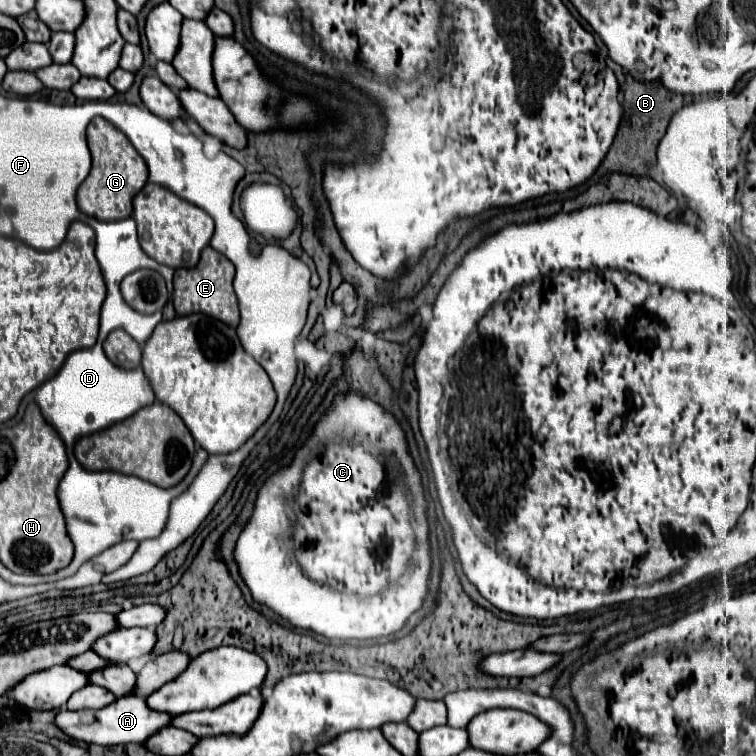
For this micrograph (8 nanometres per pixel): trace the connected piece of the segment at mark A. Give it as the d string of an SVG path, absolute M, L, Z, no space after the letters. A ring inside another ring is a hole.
M127 696L119 698L113 702L109 708L103 710L79 710L79 712L69 712L61 710L55 718L55 724L71 738L83 740L87 744L101 744L101 746L113 746L113 744L129 744L137 742L143 744L149 736L159 732L165 726L171 726L173 716L167 712L155 712L147 706L147 700L139 700L137 696Z

